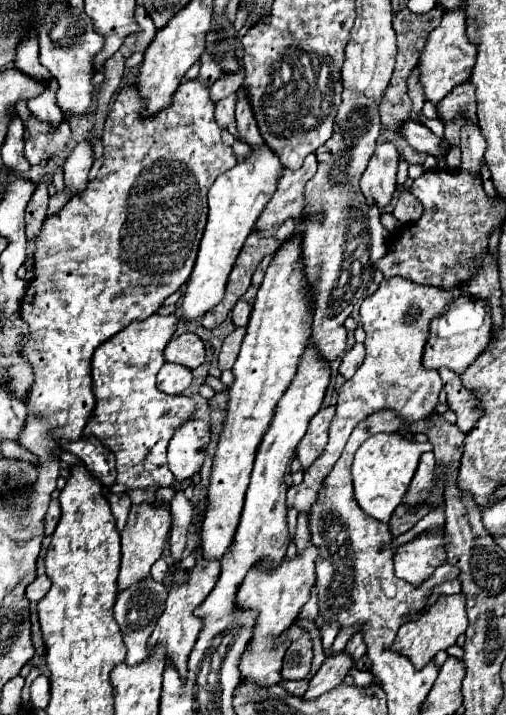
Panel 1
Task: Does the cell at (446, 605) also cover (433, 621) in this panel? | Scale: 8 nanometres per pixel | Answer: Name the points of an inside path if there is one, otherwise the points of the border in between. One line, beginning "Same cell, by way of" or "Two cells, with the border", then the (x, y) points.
Same cell, by way of (442, 614)

